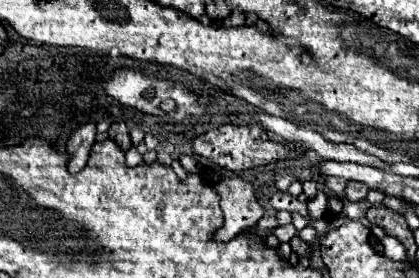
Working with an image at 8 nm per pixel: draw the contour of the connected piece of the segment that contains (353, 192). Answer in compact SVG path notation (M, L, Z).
M350 182L348 188L346 188L346 198L356 202L356 200L364 200L366 194L368 194L370 188L366 188L364 184L358 184L358 182Z

